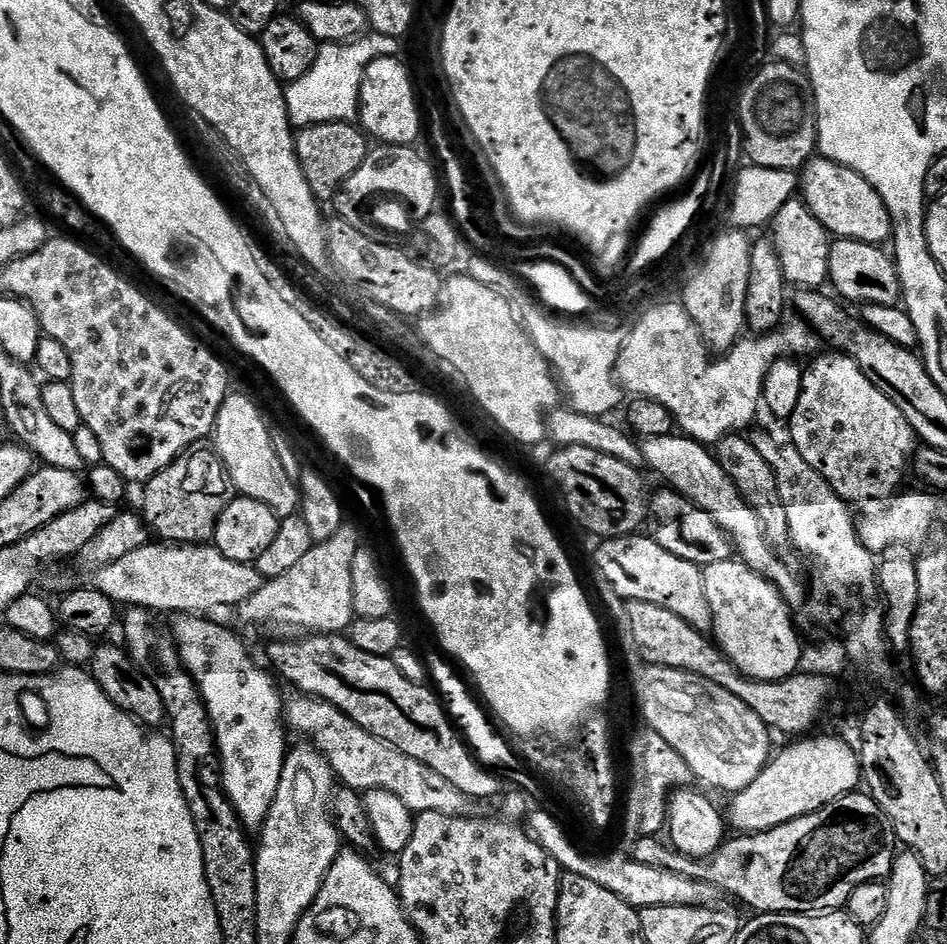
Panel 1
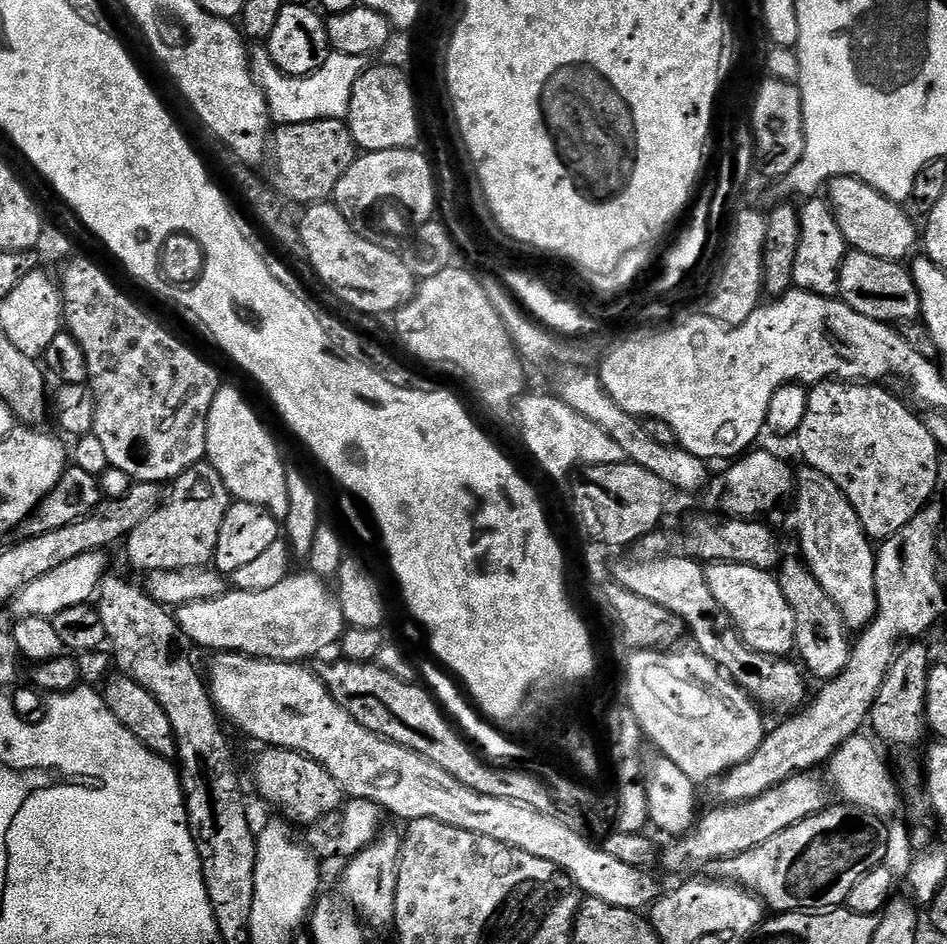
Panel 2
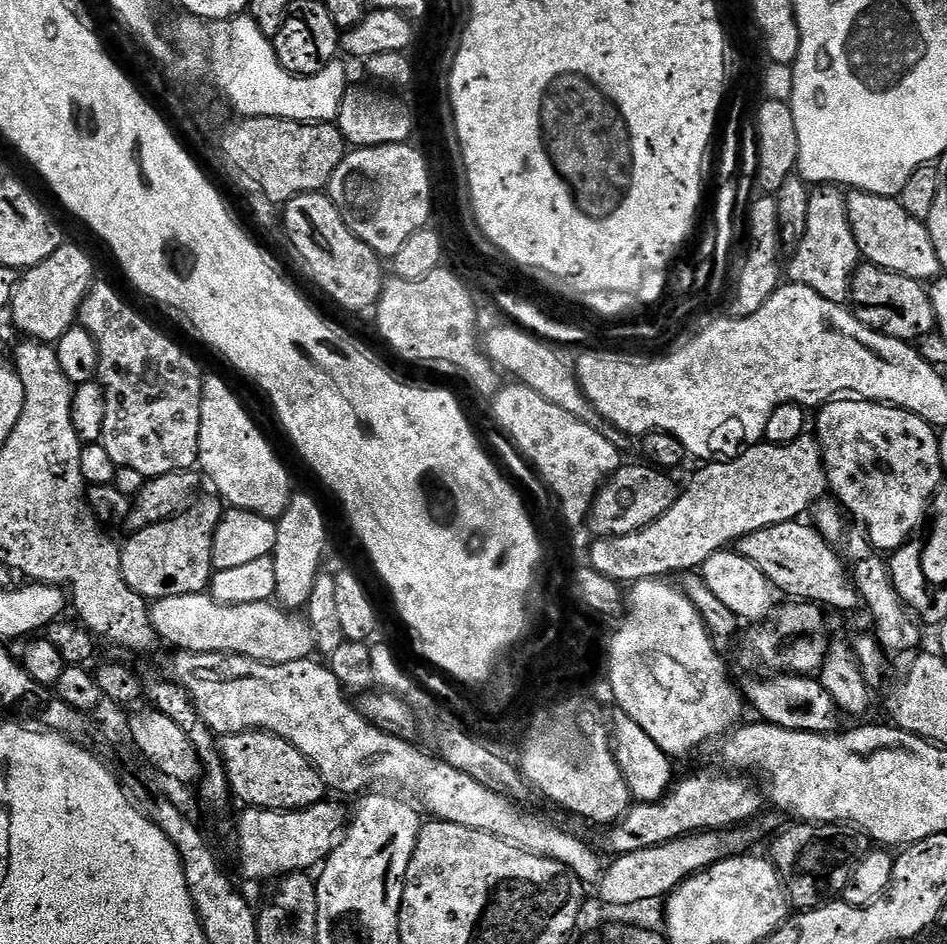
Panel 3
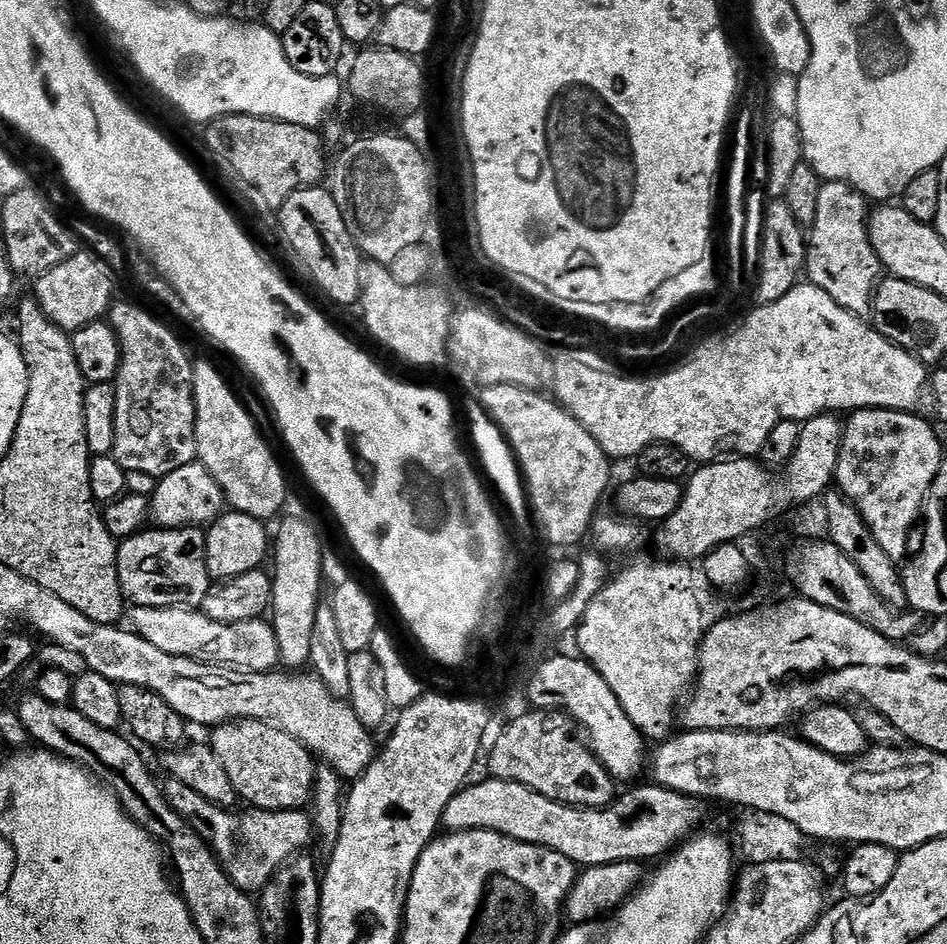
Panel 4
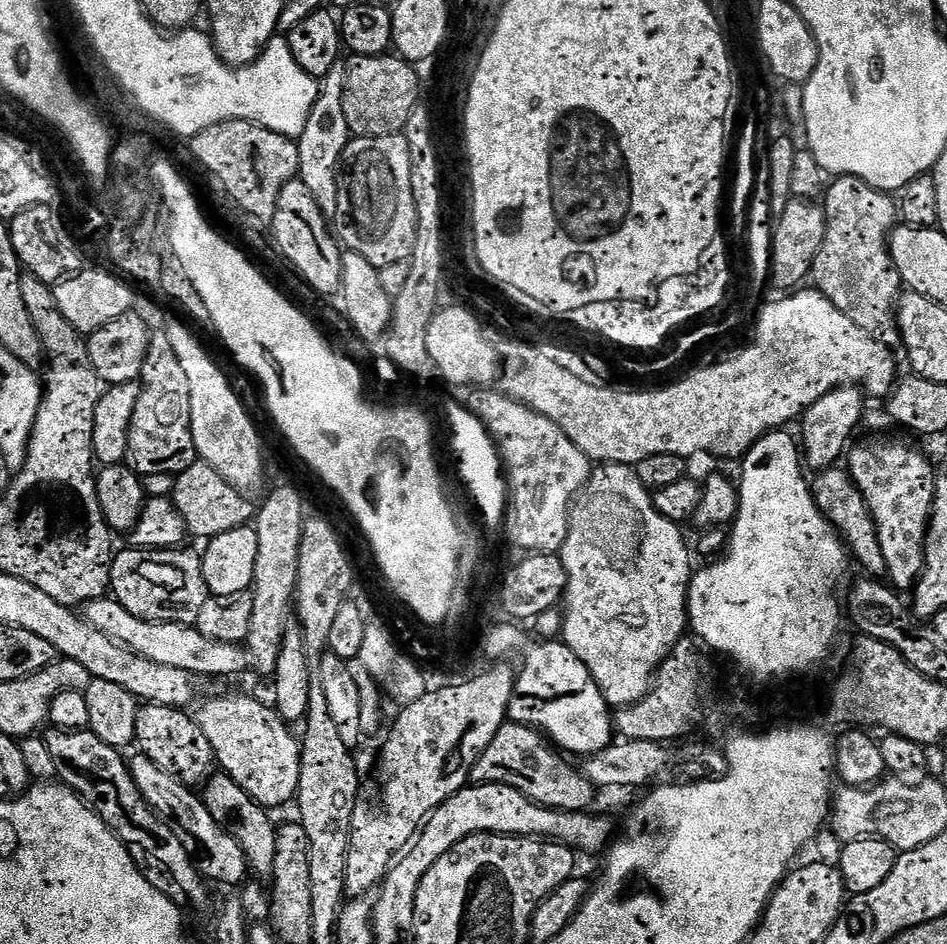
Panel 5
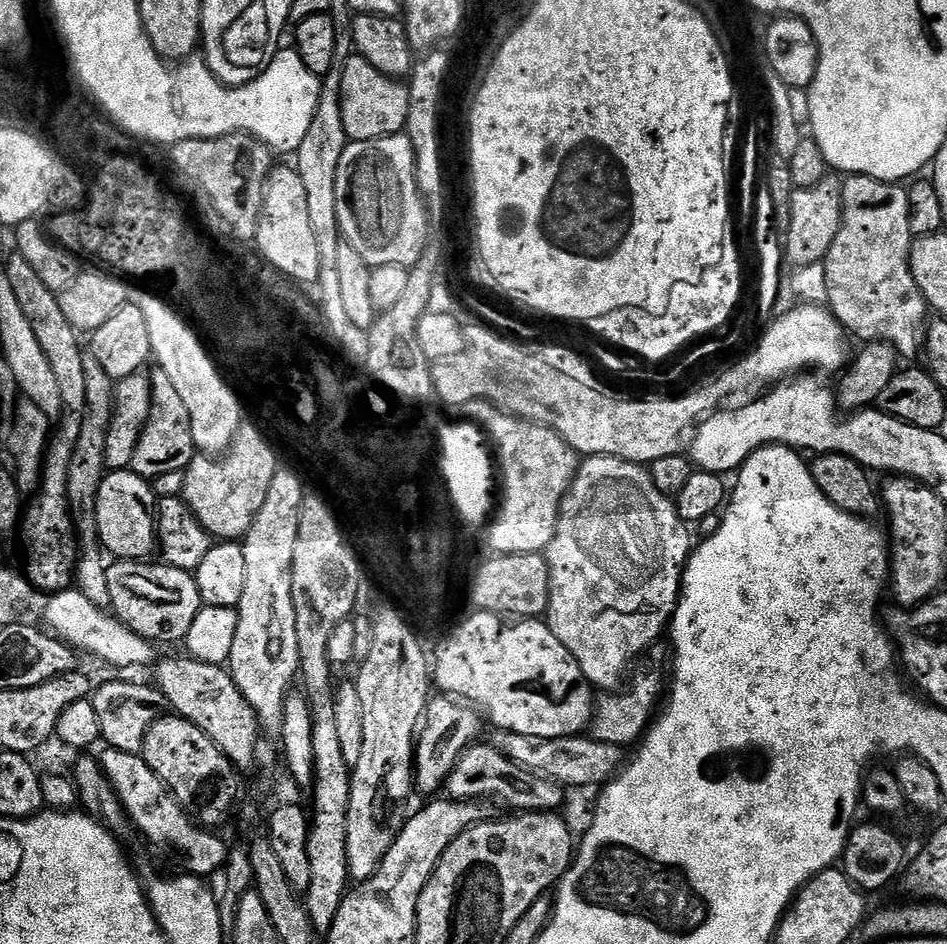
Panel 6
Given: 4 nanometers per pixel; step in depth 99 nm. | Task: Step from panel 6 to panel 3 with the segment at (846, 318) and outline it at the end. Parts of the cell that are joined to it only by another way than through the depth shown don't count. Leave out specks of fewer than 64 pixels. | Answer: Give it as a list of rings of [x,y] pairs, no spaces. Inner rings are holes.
[[[817,184],[812,188],[810,207],[806,210],[806,238],[802,238],[791,256],[792,261],[786,264],[786,276],[791,283],[810,286],[810,290],[835,304],[849,303],[852,279],[862,257],[858,242],[854,242],[854,230],[850,230],[848,197],[837,185]]]

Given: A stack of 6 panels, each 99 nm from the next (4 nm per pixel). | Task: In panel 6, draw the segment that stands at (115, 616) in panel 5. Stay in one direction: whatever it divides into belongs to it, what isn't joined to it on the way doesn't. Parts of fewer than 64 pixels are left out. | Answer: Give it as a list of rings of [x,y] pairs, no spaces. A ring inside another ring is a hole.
[[[79,590],[58,592],[49,595],[47,600],[48,605],[44,608],[44,620],[49,624],[47,627],[65,644],[71,644],[77,653],[89,652],[90,655],[97,656],[116,668],[136,668],[139,664],[148,663],[151,665],[157,659],[157,649],[151,640],[144,640],[134,634],[134,630],[117,620],[115,615],[94,606],[94,602],[90,602],[90,598],[86,598],[86,594]]]

